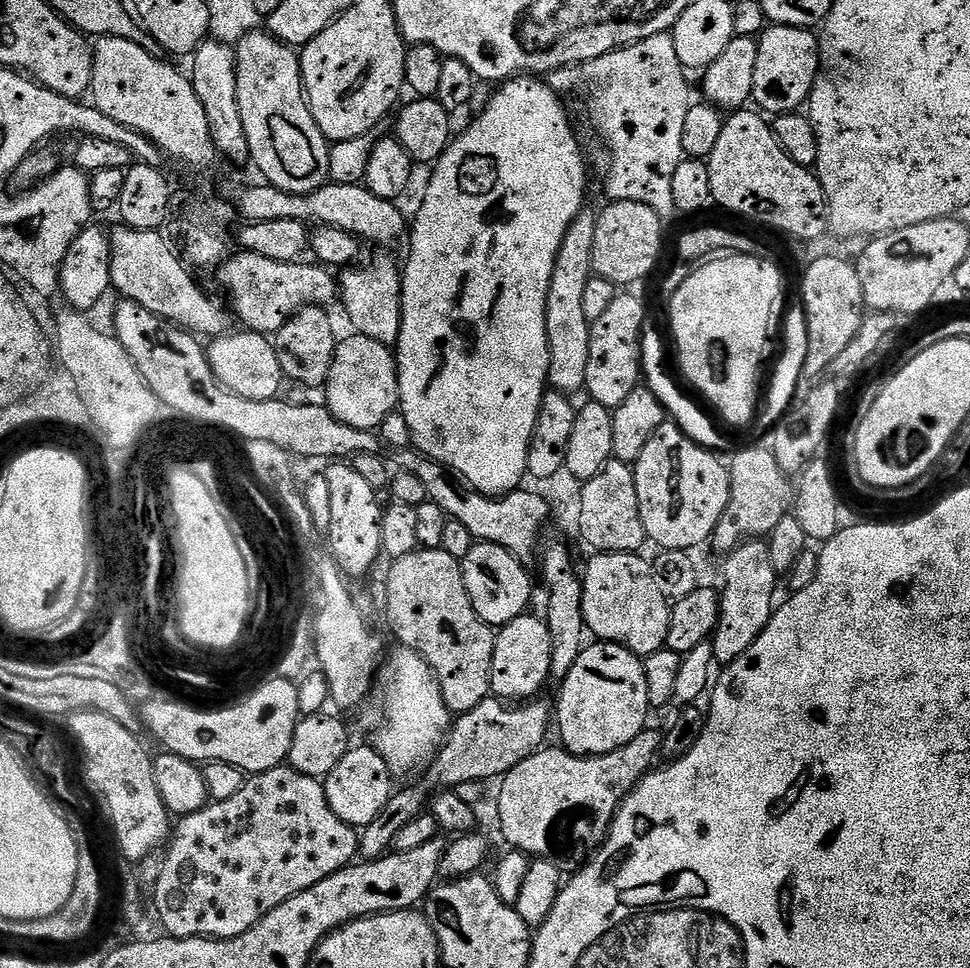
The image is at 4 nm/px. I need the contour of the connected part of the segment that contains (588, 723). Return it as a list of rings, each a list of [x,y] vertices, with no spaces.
[[[592,642],[581,652],[578,662],[570,666],[570,674],[558,686],[560,697],[554,704],[554,724],[560,727],[559,743],[568,752],[575,756],[601,756],[610,754],[626,742],[634,742],[638,734],[646,730],[644,724],[648,720],[650,705],[646,694],[646,674],[644,673],[644,661],[635,656],[630,650],[626,650],[617,644],[607,642]]]

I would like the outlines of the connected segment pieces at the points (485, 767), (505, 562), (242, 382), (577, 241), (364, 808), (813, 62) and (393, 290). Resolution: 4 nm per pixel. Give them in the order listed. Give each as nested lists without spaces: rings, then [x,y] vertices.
[[[499,698],[478,702],[474,710],[459,713],[427,769],[426,775],[432,784],[441,789],[455,790],[460,784],[495,781],[503,778],[518,762],[526,762],[534,753],[545,747],[550,728],[550,708],[536,698],[519,706],[509,706]]]
[[[483,542],[473,543],[472,549],[466,554],[462,561],[464,570],[464,585],[466,594],[484,624],[491,624],[493,629],[499,630],[504,625],[514,622],[514,618],[525,615],[529,611],[528,603],[532,600],[532,580],[528,577],[525,565],[514,554],[507,552],[497,544],[486,544]]]
[[[237,330],[231,336],[217,336],[207,345],[206,351],[216,381],[228,391],[251,400],[275,400],[281,395],[280,383],[285,383],[286,377],[278,362],[275,343],[265,333]]]
[[[585,210],[580,213],[580,216],[570,226],[570,230],[566,234],[566,238],[562,238],[562,246],[558,250],[558,258],[554,262],[554,274],[550,278],[550,290],[548,291],[548,301],[546,302],[546,330],[548,331],[548,349],[550,350],[550,362],[548,363],[548,383],[555,391],[565,394],[573,394],[572,392],[581,391],[584,388],[586,382],[586,362],[590,362],[590,330],[592,329],[591,323],[586,318],[584,313],[584,301],[586,282],[590,282],[592,277],[592,255],[594,254],[594,230],[596,229],[596,217],[597,213],[591,210]]]
[[[371,746],[365,748],[349,747],[346,758],[330,770],[330,774],[323,781],[326,802],[330,802],[330,810],[342,818],[352,828],[363,830],[370,822],[382,814],[386,802],[392,797],[394,791],[394,777],[392,771],[386,766],[386,762],[376,753]]]
[[[773,24],[756,40],[758,62],[754,62],[752,100],[761,113],[794,112],[807,105],[816,76],[820,73],[820,42],[815,31]]]
[[[380,256],[377,260],[369,262],[365,268],[361,266],[349,266],[339,273],[338,276],[338,300],[344,303],[344,312],[348,320],[353,324],[355,331],[366,338],[374,338],[374,342],[382,342],[389,346],[395,345],[400,327],[402,326],[402,298],[400,297],[400,282],[402,279],[401,269],[386,257]]]

